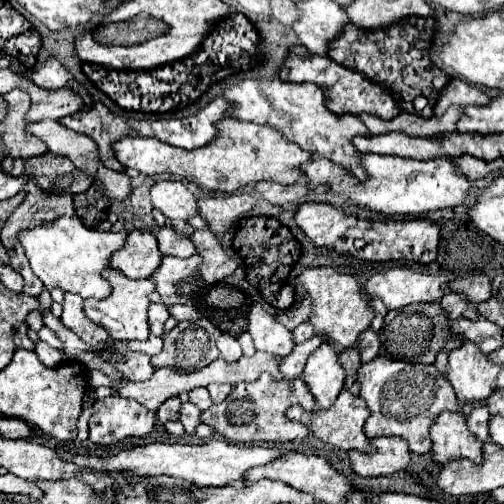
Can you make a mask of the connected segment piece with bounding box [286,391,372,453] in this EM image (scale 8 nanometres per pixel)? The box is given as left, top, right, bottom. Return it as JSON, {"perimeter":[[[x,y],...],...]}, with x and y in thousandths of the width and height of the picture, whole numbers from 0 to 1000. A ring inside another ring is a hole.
{"perimeter":[[[675,776],[667,800],[651,815],[619,815],[619,819],[611,819],[611,815],[603,815],[595,808],[575,808],[567,815],[567,823],[575,831],[587,831],[591,839],[607,843],[627,871],[635,871],[635,875],[643,875],[643,879],[651,879],[651,883],[659,883],[667,891],[679,891],[679,895],[706,891],[714,899],[738,895],[738,887],[730,887],[734,875],[730,875],[730,867],[722,863],[722,851],[718,851],[726,831],[730,831],[730,808],[714,788],[706,788],[706,784],[690,780],[690,776]]]}

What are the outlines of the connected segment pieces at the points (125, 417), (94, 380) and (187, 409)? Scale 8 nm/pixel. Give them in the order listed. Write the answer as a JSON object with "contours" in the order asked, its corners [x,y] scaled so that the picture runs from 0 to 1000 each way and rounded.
{"contours":[[[[218,784],[187,800],[179,827],[179,875],[194,883],[234,879],[250,867],[282,867],[306,851],[310,823],[266,792]]],[[[196,734],[179,736],[179,756],[175,756],[175,760],[179,760],[179,768],[183,768],[183,772],[190,772],[190,768],[198,766],[222,768],[218,752],[214,752],[214,748]]],[[[361,800],[361,812],[357,812],[357,839],[365,843],[369,859],[385,863],[385,851],[397,843],[397,812],[393,808],[381,808],[381,800]]]]}

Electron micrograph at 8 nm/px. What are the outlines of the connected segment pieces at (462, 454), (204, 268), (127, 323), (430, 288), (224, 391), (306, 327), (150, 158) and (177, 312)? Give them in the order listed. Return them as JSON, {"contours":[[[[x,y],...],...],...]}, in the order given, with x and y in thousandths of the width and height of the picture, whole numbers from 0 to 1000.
{"contours":[[[[881,815],[865,827],[853,847],[857,871],[857,911],[873,927],[901,911],[933,911],[940,919],[956,915],[956,879],[933,863],[925,847],[925,827],[909,815]]],[[[397,427],[377,431],[373,446],[385,454],[377,478],[385,482],[389,502],[401,510],[401,522],[393,526],[393,546],[417,565],[460,546],[476,526],[476,514],[440,490],[433,470],[413,458],[413,442],[405,442]]],[[[206,534],[202,550],[210,558],[218,558],[222,565],[222,581],[218,589],[190,597],[190,593],[171,593],[167,597],[167,621],[179,637],[187,637],[190,645],[202,645],[222,673],[242,673],[242,677],[258,677],[258,673],[294,673],[298,657],[294,657],[294,581],[302,581],[310,569],[302,565],[302,554],[254,554],[250,546],[242,550],[234,538],[222,534]]],[[[782,530],[738,546],[722,577],[734,593],[754,593],[766,613],[794,613],[813,601],[861,601],[889,581],[889,554],[841,546],[806,530]]],[[[425,760],[425,764],[413,764],[413,776],[417,776],[417,788],[425,800],[440,800],[456,776],[460,776],[460,764],[452,760]]],[[[599,641],[599,645],[591,645],[591,649],[579,657],[583,681],[603,681],[603,677],[611,677],[619,665],[623,665],[623,657],[619,657],[619,645],[615,645],[615,641]]],[[[437,236],[429,244],[429,272],[381,300],[357,300],[349,292],[333,292],[313,276],[294,272],[246,272],[234,276],[226,288],[226,308],[246,331],[262,331],[286,347],[310,343],[341,343],[357,355],[373,351],[417,383],[460,383],[492,363],[512,359],[548,359],[560,367],[587,363],[595,347],[595,327],[607,323],[619,308],[587,292],[587,284],[571,284],[548,256],[540,252],[512,252],[508,244],[488,244],[472,236]]],[[[341,605],[333,617],[337,617],[337,625],[341,625],[345,633],[353,633],[353,637],[365,637],[365,633],[389,637],[389,633],[397,629],[397,621],[393,621],[385,609],[377,609],[377,605]]]]}

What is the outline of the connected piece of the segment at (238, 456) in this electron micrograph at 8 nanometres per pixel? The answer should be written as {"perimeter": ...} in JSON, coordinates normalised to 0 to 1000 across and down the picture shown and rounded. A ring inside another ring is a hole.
{"perimeter":[[[425,867],[405,883],[353,883],[353,879],[298,879],[270,883],[262,891],[242,891],[234,899],[218,899],[210,907],[194,903],[163,903],[143,899],[143,915],[167,931],[190,931],[206,938],[266,938],[266,942],[337,942],[357,946],[377,958],[397,958],[397,966],[437,966],[452,954],[472,954],[484,946],[484,935],[508,923],[536,919],[563,903],[563,891],[544,887],[472,887],[448,879],[440,867]]]}

